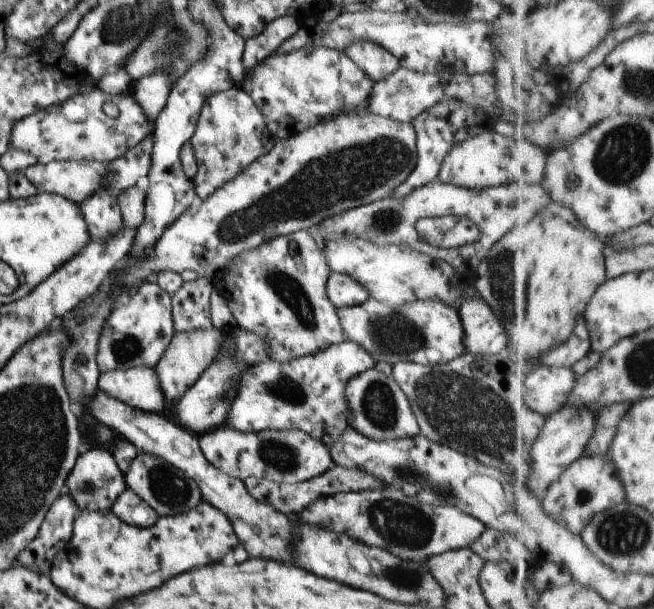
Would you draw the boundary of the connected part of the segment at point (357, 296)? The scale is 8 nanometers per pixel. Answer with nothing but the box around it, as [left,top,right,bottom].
[325,272,370,309]

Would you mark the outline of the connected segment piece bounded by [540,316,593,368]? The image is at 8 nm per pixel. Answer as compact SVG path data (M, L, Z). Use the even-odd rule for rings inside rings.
M584 316L578 320L578 326L572 338L566 344L562 344L562 346L554 348L552 352L544 354L540 362L542 362L542 365L572 368L576 362L586 358L592 351L591 332Z

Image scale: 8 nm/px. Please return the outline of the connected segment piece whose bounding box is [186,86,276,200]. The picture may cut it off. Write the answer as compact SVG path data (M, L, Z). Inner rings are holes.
M240 86L211 94L206 98L204 106L200 111L200 116L192 134L192 138L188 140L186 146L190 146L190 152L194 155L197 162L198 172L193 178L195 184L195 193L202 199L206 200L208 196L212 196L220 186L224 186L226 182L234 180L238 174L242 174L254 160L258 160L263 154L268 154L270 149L275 145L276 140L272 138L268 124L264 120L264 115L250 95Z

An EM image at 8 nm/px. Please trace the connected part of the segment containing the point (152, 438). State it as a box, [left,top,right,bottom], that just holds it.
[86,388,294,562]

